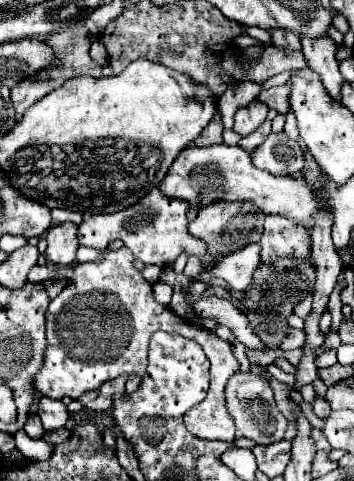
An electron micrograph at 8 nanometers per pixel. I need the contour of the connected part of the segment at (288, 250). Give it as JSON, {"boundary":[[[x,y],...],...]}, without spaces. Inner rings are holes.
{"boundary":[[[265,216],[265,230],[259,244],[263,262],[275,262],[279,256],[303,260],[311,254],[309,230],[281,216]]]}

